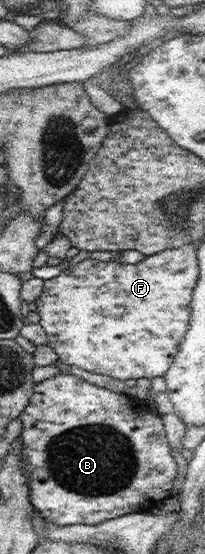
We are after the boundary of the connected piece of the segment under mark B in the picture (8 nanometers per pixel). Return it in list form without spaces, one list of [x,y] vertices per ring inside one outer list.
[[[62,371],[56,377],[37,382],[28,406],[18,418],[23,424],[21,470],[29,478],[30,500],[43,522],[60,526],[97,525],[130,513],[148,513],[161,505],[174,488],[178,465],[170,453],[163,417],[151,413],[146,400],[114,393]]]

